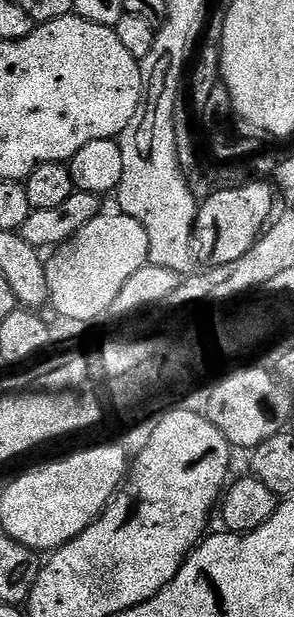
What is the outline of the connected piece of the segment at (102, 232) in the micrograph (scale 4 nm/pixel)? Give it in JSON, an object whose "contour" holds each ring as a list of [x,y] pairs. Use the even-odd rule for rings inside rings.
{"contour":[[[100,213],[51,255],[54,256],[47,258],[45,264],[53,314],[71,318],[78,325],[94,323],[101,315],[111,314],[113,302],[120,297],[129,278],[149,264],[148,233],[132,217]]]}

